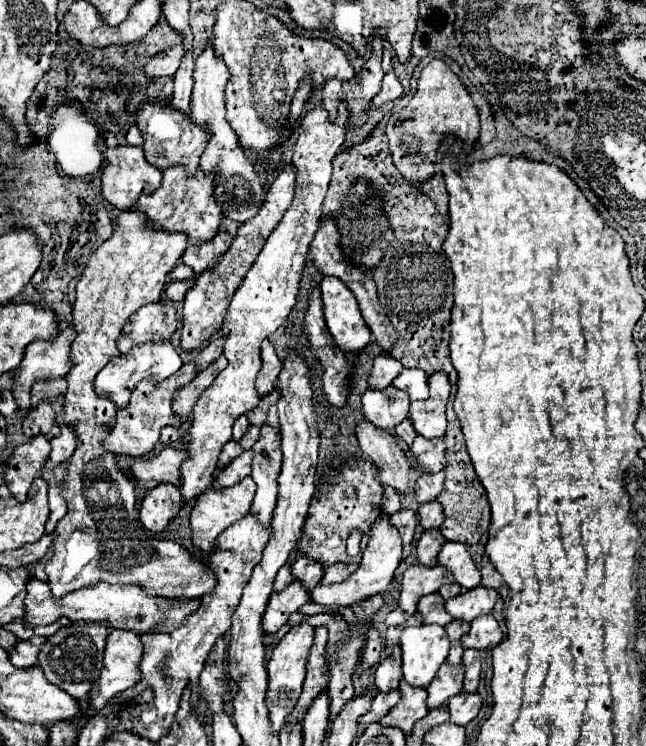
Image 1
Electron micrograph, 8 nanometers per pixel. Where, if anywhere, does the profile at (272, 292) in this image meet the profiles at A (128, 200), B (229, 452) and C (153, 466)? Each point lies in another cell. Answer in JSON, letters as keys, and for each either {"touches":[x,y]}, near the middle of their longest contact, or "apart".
{"A":"apart","B":{"touches":[220,452]},"C":{"touches":[180,468]}}

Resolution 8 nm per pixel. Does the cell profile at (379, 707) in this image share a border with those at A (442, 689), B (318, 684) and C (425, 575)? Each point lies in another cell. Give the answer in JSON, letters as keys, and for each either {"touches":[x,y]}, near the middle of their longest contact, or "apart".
{"A":"apart","B":"apart","C":"apart"}

